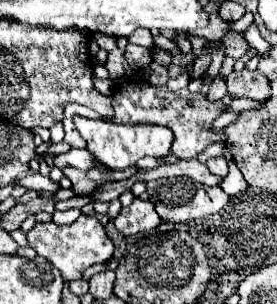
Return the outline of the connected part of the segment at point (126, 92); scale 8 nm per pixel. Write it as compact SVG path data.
M123 82L117 86L117 90L111 96L113 110L115 110L115 122L117 124L159 124L167 126L175 134L175 142L171 152L179 160L191 160L197 158L199 152L203 152L213 142L223 142L223 132L211 132L211 124L217 116L223 114L225 106L221 102L207 102L201 94L185 94L181 98L179 94L163 88L155 88L149 82Z

